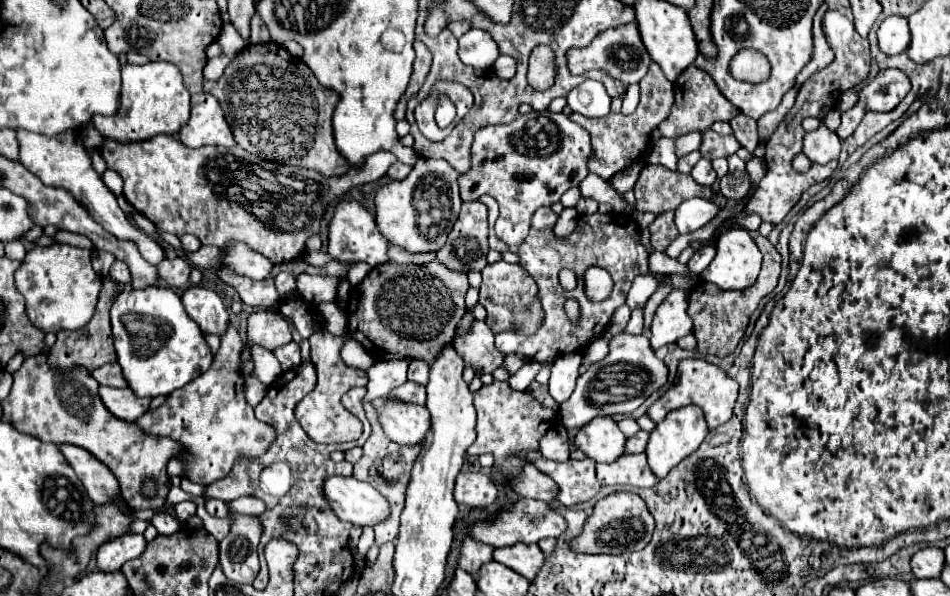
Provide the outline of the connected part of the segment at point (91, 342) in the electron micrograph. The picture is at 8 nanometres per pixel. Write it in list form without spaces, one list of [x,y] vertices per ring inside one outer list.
[[[105,277],[101,297],[99,297],[99,305],[97,305],[95,315],[89,321],[89,325],[85,329],[79,329],[79,333],[65,333],[65,331],[57,333],[55,345],[47,351],[47,361],[49,361],[51,369],[85,367],[87,371],[93,371],[101,365],[117,361],[117,353],[115,353],[113,337],[111,337],[111,321],[109,321],[109,309],[111,309],[111,303],[113,303],[115,295],[117,295],[117,285],[113,283],[111,277]]]

